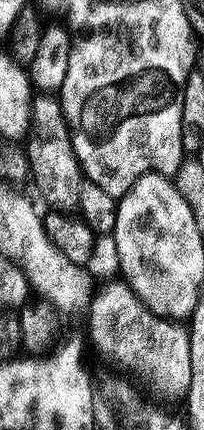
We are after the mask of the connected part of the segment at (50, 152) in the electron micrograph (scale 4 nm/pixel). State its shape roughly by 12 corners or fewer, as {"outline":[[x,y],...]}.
{"outline":[[32,100],[31,182],[57,211],[78,208],[82,182],[61,100]]}

